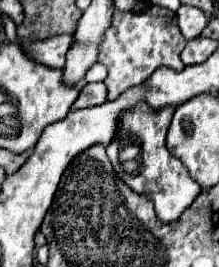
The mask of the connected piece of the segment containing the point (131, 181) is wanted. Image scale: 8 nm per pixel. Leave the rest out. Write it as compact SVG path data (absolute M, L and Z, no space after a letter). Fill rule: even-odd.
M141 106L135 112L127 112L121 118L119 132L117 132L115 140L107 146L107 156L109 156L117 176L133 192L147 194L155 204L155 212L157 212L159 220L165 222L165 224L177 222L179 216L183 214L183 210L189 208L193 204L193 200L201 194L201 186L193 182L187 168L179 162L179 158L175 158L169 152L167 144L165 144L165 136L167 136L167 128L171 124L171 118L173 118L173 108L161 108L159 112L155 112L155 110L147 108L147 106ZM131 142L137 144L139 150L141 150L141 154L139 154L141 164L139 164L139 168L135 172L125 172L121 162L119 162L119 152L121 152L121 148L125 148Z

